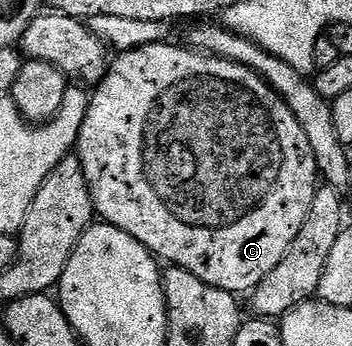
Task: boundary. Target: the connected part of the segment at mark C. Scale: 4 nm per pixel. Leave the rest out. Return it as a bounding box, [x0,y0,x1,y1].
[76,40,320,296]

